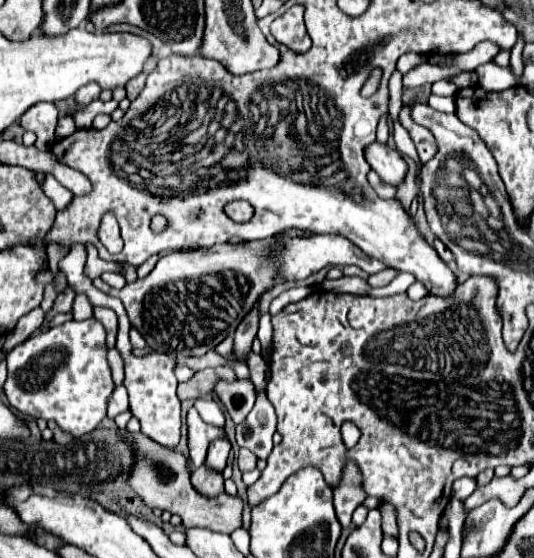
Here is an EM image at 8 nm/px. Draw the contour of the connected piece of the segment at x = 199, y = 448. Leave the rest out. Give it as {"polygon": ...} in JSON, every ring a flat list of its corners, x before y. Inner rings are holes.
{"polygon":[[194,408,188,410,186,414,186,422,188,422,188,448,190,448,190,458,194,468,200,468,204,464,204,456,208,450,208,444,216,438,224,438,226,432,224,428,216,428,206,424,198,412]]}

